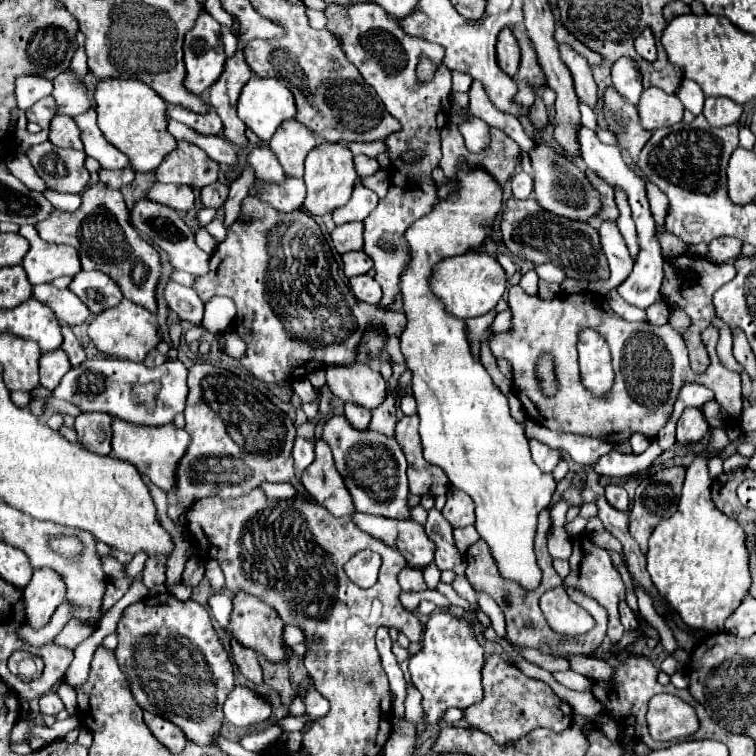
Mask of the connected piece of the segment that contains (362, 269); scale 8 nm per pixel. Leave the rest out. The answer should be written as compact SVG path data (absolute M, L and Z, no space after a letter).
M362 250L360 252L346 252L346 254L342 254L342 260L344 260L346 278L358 276L358 274L366 274L372 268L370 256L366 256Z

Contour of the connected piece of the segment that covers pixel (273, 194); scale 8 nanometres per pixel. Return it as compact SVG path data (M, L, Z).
M286 178L282 184L274 186L264 184L264 188L260 188L260 200L266 200L280 212L302 210L304 198L306 198L306 188L304 180L300 178Z

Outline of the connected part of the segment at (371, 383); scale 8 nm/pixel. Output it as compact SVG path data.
M358 360L350 366L326 368L326 380L332 394L342 402L362 404L362 408L376 408L388 394L382 374L374 372L368 362Z

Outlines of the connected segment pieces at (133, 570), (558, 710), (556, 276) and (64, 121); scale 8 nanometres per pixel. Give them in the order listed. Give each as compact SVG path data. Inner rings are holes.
M140 552L138 556L134 556L134 560L126 566L126 572L130 574L130 576L134 576L134 574L138 574L138 572L142 572L142 568L144 568L144 564L146 564L146 560L148 560L148 556L146 556L146 552Z
M492 652L482 670L484 700L466 708L464 720L490 734L496 742L513 742L528 734L532 728L548 728L562 732L572 724L572 708L564 704L548 684L524 676L516 666L506 664L496 652Z
M542 264L542 266L536 266L534 268L536 274L548 282L556 282L556 284L562 284L566 280L566 274L562 272L562 268L554 266L554 264Z
M58 116L52 120L50 126L50 142L60 146L60 148L74 148L74 150L84 150L82 140L80 140L80 130L76 122L68 116Z

